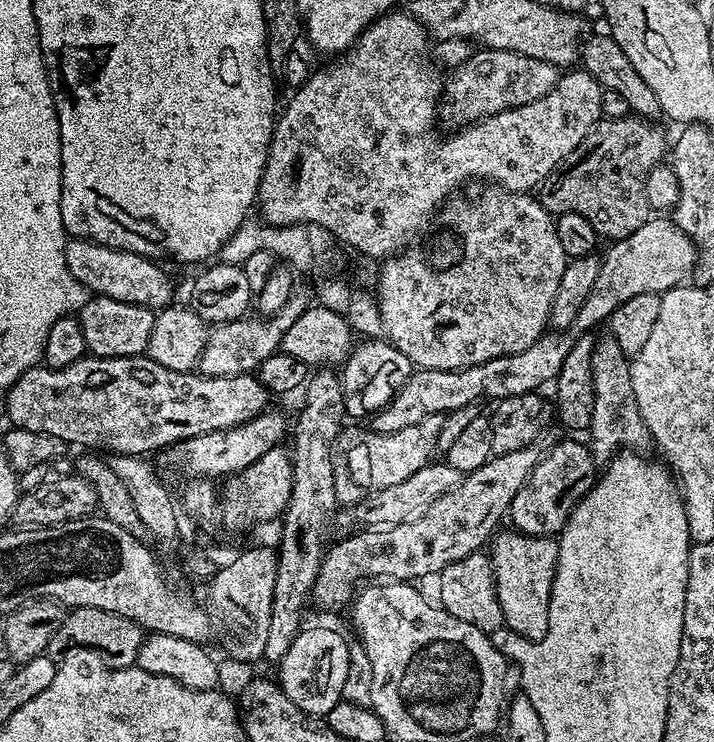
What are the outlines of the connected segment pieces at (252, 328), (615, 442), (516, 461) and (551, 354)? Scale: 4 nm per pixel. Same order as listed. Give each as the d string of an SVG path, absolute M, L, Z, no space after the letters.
M293 294L286 306L282 306L282 310L278 310L273 316L255 318L256 320L231 320L225 324L215 325L200 355L199 375L242 376L255 373L260 364L266 362L266 358L270 358L270 354L281 351L280 343L286 330L290 330L290 326L294 326L294 322L298 322L298 318L309 307L310 300L300 294Z
M610 334L597 335L595 342L592 359L594 414L590 414L586 440L592 449L592 459L597 465L603 466L621 450L644 450L647 444L653 443L653 439L646 422L642 422L638 398L634 398L634 382L630 382L630 358Z
M546 430L530 446L510 454L493 455L478 470L467 473L457 488L442 494L423 516L401 524L356 530L360 532L338 541L333 548L331 545L324 553L312 588L310 596L314 604L316 600L320 608L340 608L353 599L358 585L369 578L416 582L419 576L435 577L446 566L481 551L501 527L500 519L509 515L514 498L524 488L529 474L556 443L558 436Z
M650 218L634 234L626 238L615 241L608 253L603 253L598 270L598 279L594 282L594 290L586 294L586 302L582 310L578 310L578 318L567 330L550 330L544 335L538 337L526 350L518 350L518 354L506 354L502 358L490 358L490 362L482 362L478 366L469 368L459 368L458 370L430 370L421 368L413 371L412 377L394 394L394 398L388 403L382 411L377 412L371 417L370 424L377 432L393 432L394 430L403 430L406 426L415 426L416 423L422 422L422 418L431 416L444 416L447 413L458 410L462 406L483 401L483 396L488 395L492 402L505 400L508 396L517 396L527 392L535 392L543 389L543 384L551 385L555 381L556 375L562 370L562 362L566 362L566 354L570 354L570 346L579 336L591 333L591 328L596 328L599 324L603 325L609 316L622 306L630 298L636 297L637 294L663 294L669 292L672 288L681 287L684 280L693 275L696 267L696 245L691 238L683 232L678 225L668 218Z

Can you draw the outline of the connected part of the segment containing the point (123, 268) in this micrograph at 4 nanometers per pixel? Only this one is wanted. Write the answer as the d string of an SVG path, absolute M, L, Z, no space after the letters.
M79 238L69 239L65 243L64 257L66 270L70 270L76 283L83 285L89 293L153 310L169 307L173 303L172 280L156 265L159 263L155 259Z

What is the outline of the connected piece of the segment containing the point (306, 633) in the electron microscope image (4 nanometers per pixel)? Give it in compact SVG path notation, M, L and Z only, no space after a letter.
M307 628L297 633L285 656L280 659L278 683L294 706L309 716L324 718L343 697L350 644L332 628Z

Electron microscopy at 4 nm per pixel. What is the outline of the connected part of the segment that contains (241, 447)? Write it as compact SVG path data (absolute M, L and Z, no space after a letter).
M265 410L261 416L255 416L250 422L230 426L226 430L214 430L206 434L198 434L189 440L179 440L177 444L167 449L166 456L172 464L184 464L184 472L196 478L212 478L219 472L235 474L241 472L262 458L266 450L277 447L284 436L284 416L280 412Z

